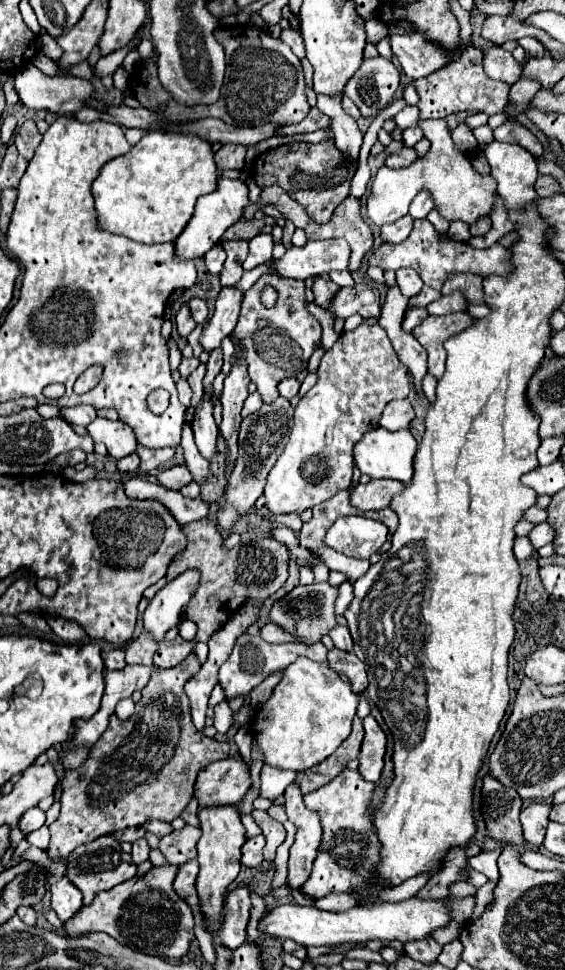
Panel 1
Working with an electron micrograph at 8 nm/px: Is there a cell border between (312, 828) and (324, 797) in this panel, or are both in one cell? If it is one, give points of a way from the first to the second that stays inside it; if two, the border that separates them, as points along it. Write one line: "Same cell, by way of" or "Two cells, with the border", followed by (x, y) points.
Two cells, with the border (300, 890), (301, 886), (310, 877), (323, 837), (321, 817), (318, 812), (308, 809), (306, 804), (303, 804), (303, 794)

